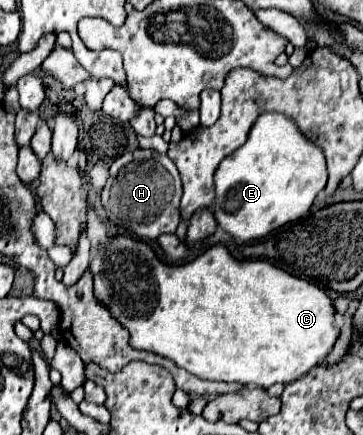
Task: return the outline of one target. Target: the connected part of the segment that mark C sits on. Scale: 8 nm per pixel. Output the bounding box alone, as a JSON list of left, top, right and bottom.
[90,234,340,388]

